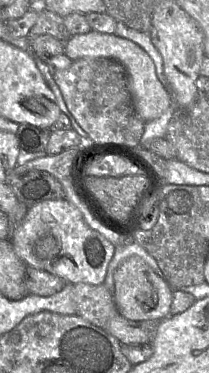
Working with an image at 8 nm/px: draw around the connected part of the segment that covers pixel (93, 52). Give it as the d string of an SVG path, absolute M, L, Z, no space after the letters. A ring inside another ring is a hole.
M91 30L69 37L64 42L65 54L73 61L81 58L110 58L121 63L127 71L129 89L138 115L148 122L161 116L171 105L171 94L158 80L151 57L136 43L115 34Z

